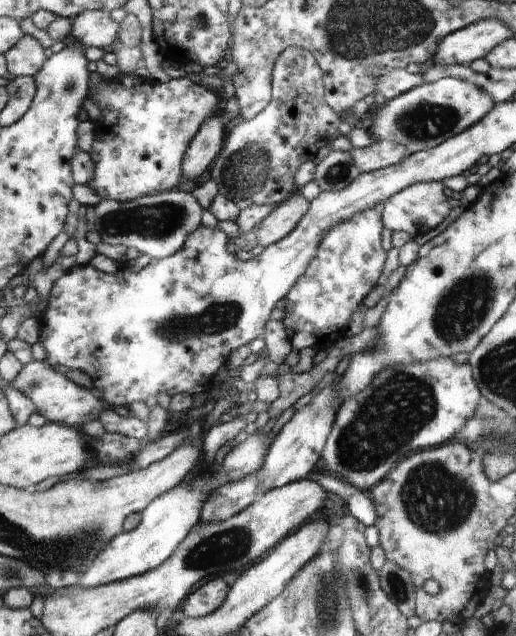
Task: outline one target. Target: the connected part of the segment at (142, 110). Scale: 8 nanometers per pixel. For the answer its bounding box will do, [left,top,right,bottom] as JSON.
[89,72,218,202]

